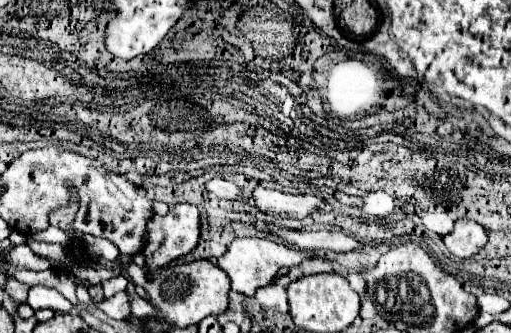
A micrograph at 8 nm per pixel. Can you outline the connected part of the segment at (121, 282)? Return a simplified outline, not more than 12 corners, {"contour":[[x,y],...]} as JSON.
{"contour":[[123,275],[102,283],[104,298],[125,291],[128,278]]}

